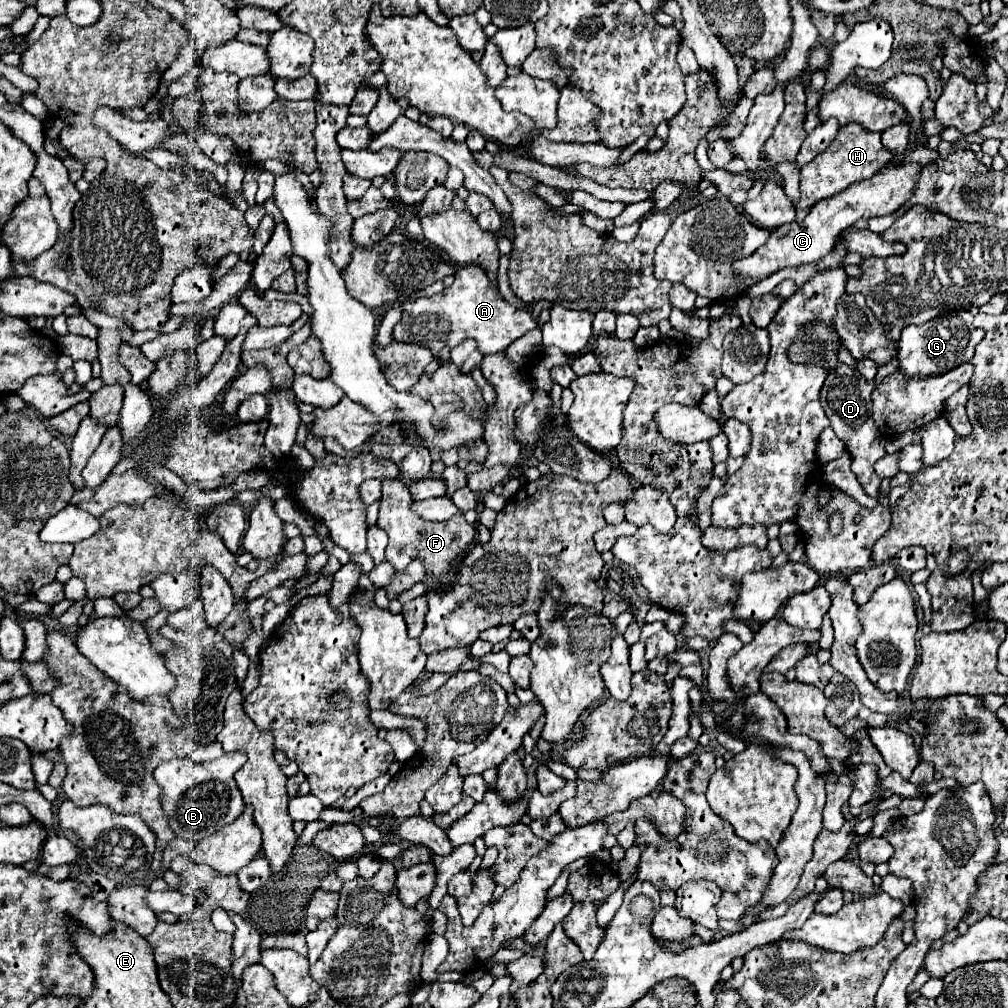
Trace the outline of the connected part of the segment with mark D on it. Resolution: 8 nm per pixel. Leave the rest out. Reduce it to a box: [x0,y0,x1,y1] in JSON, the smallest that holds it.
[821,365,885,497]

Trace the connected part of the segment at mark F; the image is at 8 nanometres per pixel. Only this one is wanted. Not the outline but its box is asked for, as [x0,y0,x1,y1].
[377,479,477,581]

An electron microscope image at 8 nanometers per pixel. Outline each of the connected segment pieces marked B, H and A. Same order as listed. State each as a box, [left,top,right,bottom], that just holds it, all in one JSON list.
[[155,735,245,843],[795,121,909,221],[393,265,537,355]]

